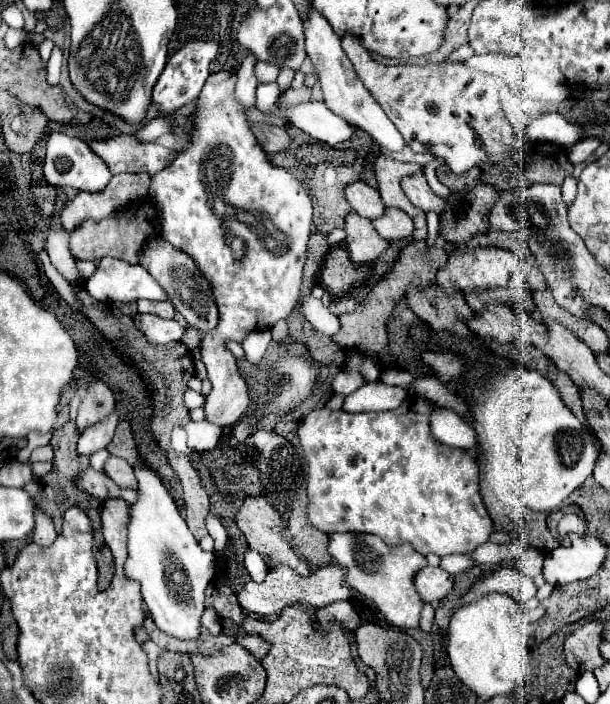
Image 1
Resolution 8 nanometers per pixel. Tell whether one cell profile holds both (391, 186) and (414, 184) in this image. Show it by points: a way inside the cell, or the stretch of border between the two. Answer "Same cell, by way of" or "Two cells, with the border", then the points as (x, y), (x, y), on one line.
Two cells, with the border (423, 172), (405, 177), (401, 181), (401, 187), (409, 201), (415, 207), (418, 207), (420, 212), (426, 213)

